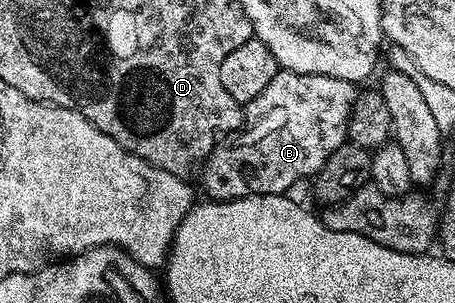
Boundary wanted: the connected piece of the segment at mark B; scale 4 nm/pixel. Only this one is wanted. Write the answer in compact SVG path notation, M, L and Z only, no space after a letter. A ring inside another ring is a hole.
M279 69L278 74L272 76L272 84L268 84L268 88L248 104L258 119L251 126L249 123L223 138L201 167L205 197L215 202L227 202L257 194L286 194L297 182L313 179L328 156L348 141L350 113L359 93L359 87L348 80Z

